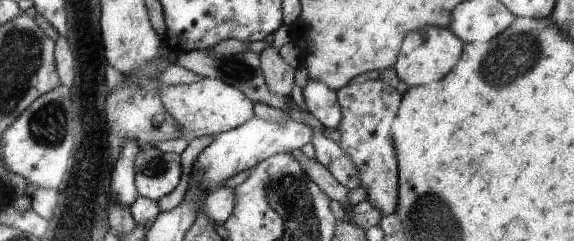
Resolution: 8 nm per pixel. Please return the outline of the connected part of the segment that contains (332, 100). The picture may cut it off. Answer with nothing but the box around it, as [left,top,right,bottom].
[302,78,343,129]

